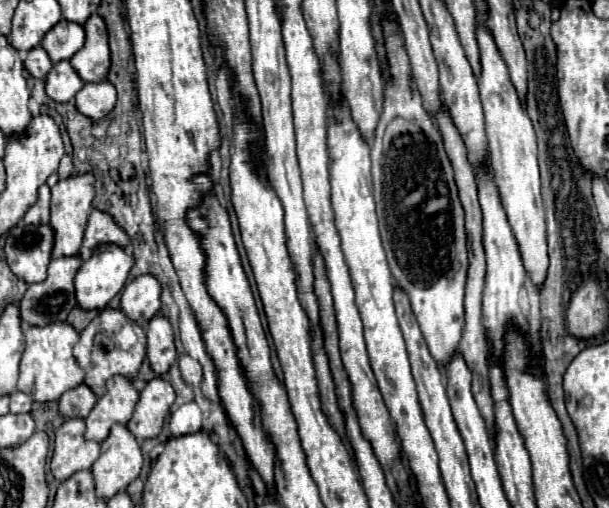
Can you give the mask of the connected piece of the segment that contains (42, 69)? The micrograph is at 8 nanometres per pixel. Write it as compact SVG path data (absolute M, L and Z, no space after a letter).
M33 47L29 51L29 57L25 59L25 69L35 77L35 79L45 79L47 73L51 71L53 61L49 59L47 51L43 47Z

